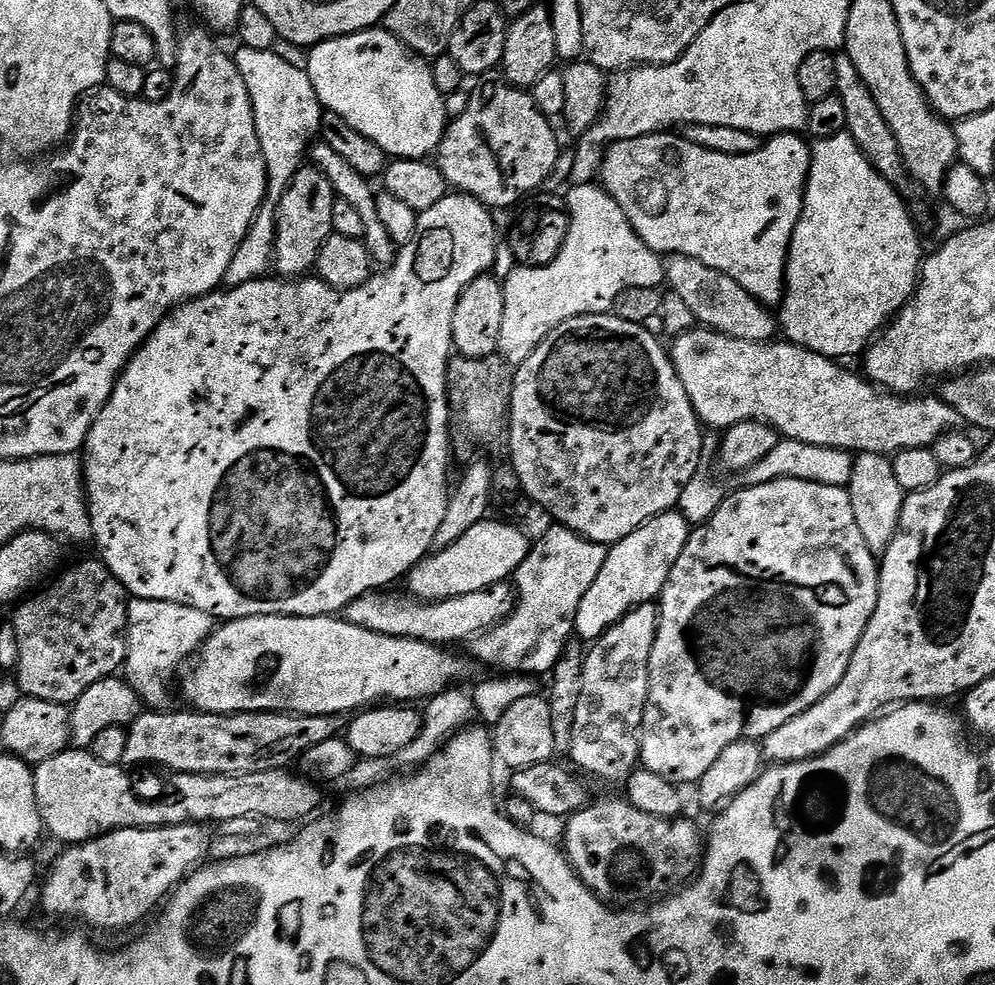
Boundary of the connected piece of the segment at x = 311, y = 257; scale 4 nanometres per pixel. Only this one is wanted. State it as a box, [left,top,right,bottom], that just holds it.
[274,166,338,278]

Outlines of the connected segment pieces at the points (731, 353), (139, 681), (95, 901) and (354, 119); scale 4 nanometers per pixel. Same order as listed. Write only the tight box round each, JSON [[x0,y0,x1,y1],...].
[[670,326,961,456],[123,599,214,710],[40,824,208,932],[306,27,450,160]]

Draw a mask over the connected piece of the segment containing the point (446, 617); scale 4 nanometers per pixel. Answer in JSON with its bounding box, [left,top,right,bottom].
[342,583,516,646]

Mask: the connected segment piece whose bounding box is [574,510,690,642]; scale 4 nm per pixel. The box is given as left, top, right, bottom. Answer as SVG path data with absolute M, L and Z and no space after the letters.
M673 510L650 518L650 522L638 526L634 534L611 545L602 570L598 570L598 578L594 578L590 590L586 590L582 602L578 602L575 635L587 642L595 642L607 628L617 624L639 604L653 603L663 592L670 570L674 570L674 562L678 562L678 554L682 554L689 535L688 519L683 512Z

